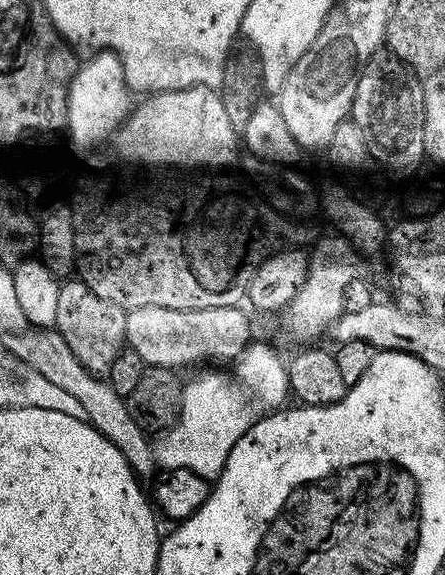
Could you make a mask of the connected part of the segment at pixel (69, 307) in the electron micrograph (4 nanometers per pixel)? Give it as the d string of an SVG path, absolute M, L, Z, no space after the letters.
M79 279L61 284L58 300L58 314L54 328L63 335L75 357L96 377L105 379L113 363L127 347L126 339L127 311L115 303L100 299Z

